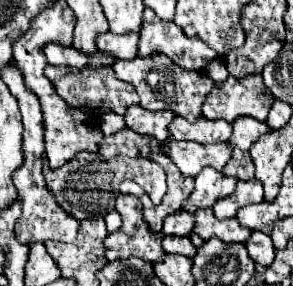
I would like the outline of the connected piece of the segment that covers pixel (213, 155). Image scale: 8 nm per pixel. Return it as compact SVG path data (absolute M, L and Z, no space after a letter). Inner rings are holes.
M166 141L162 149L180 169L182 177L196 177L204 167L222 171L226 161L230 159L230 149L226 143L196 145L194 141Z

